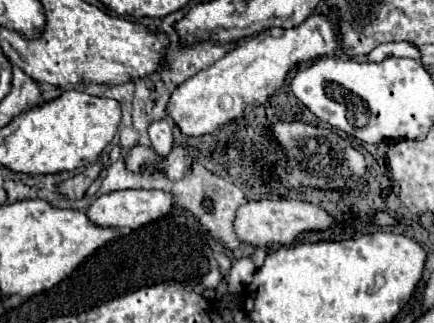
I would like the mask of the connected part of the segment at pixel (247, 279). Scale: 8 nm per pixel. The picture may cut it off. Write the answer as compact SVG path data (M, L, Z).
M242 258L242 260L236 260L232 264L232 270L230 270L230 276L228 276L228 292L230 294L238 294L238 292L244 292L244 288L252 282L252 274L254 274L254 264L252 264L252 258Z

